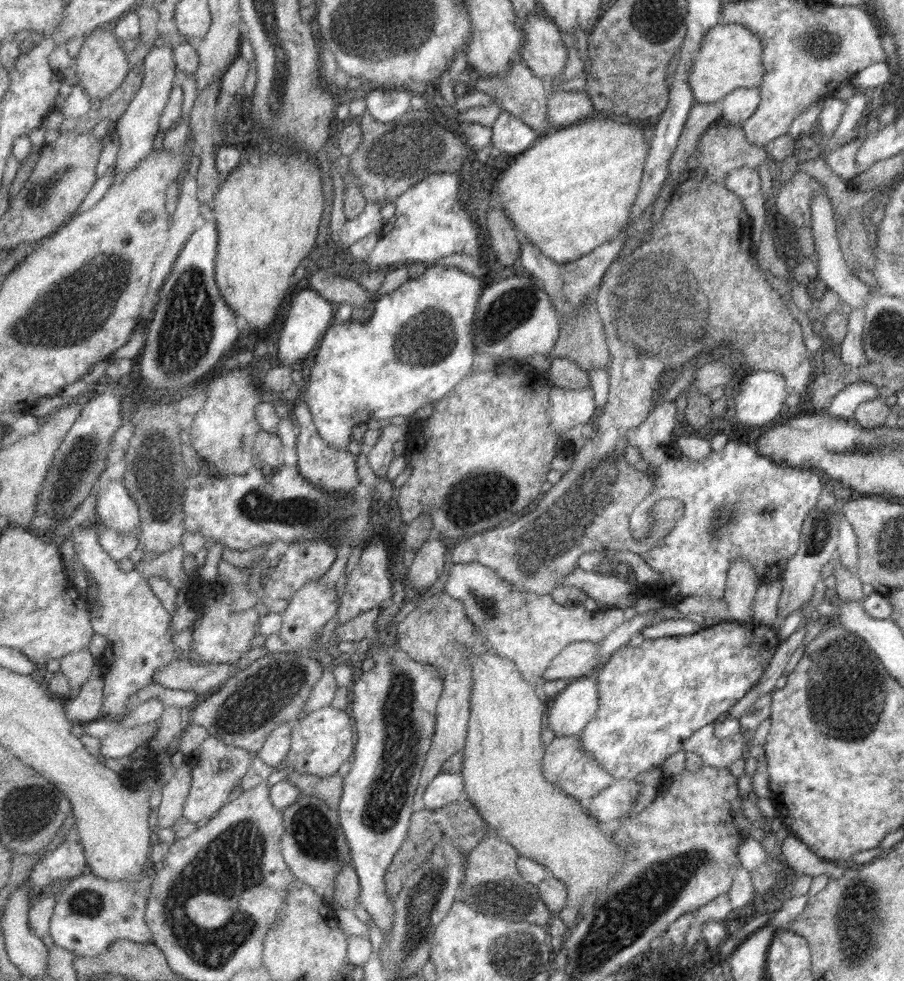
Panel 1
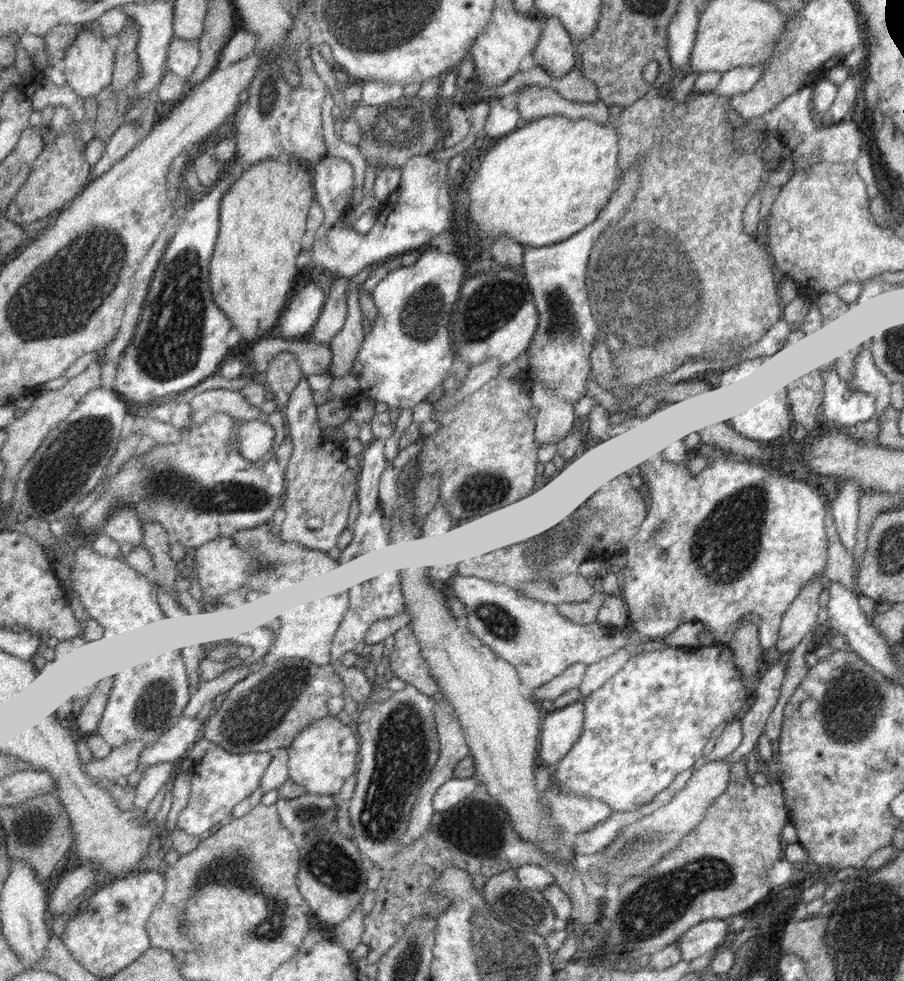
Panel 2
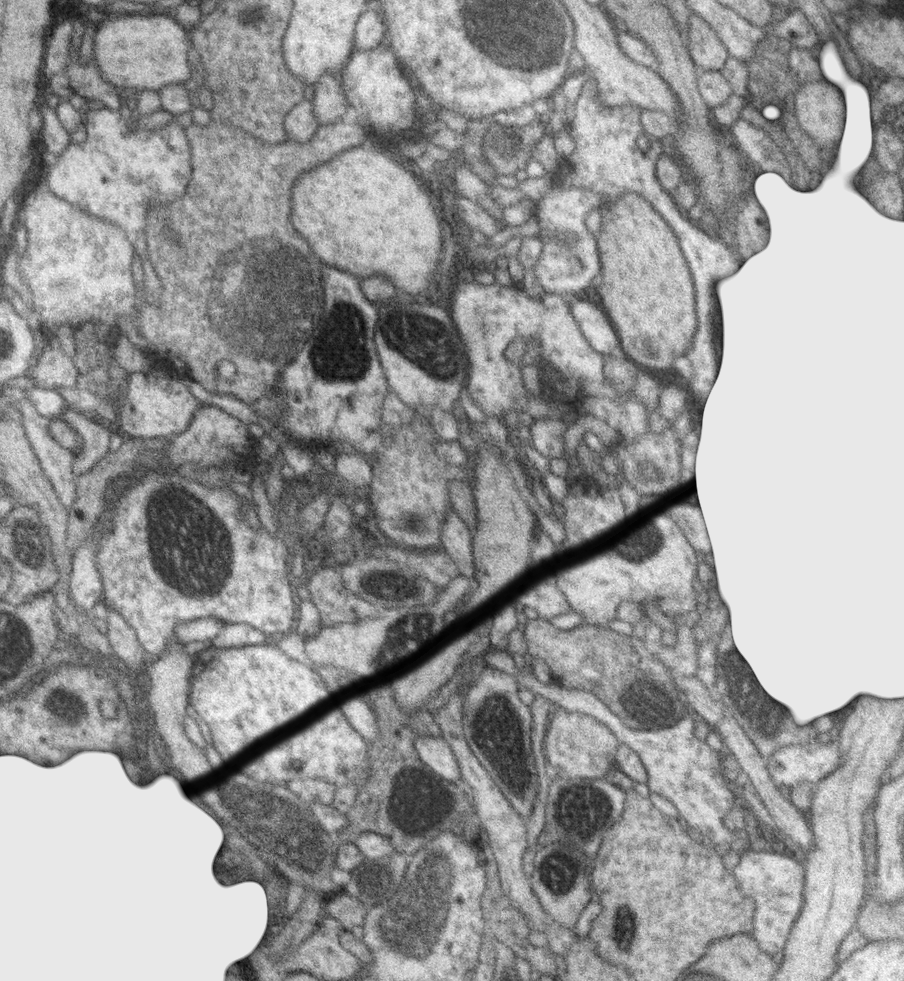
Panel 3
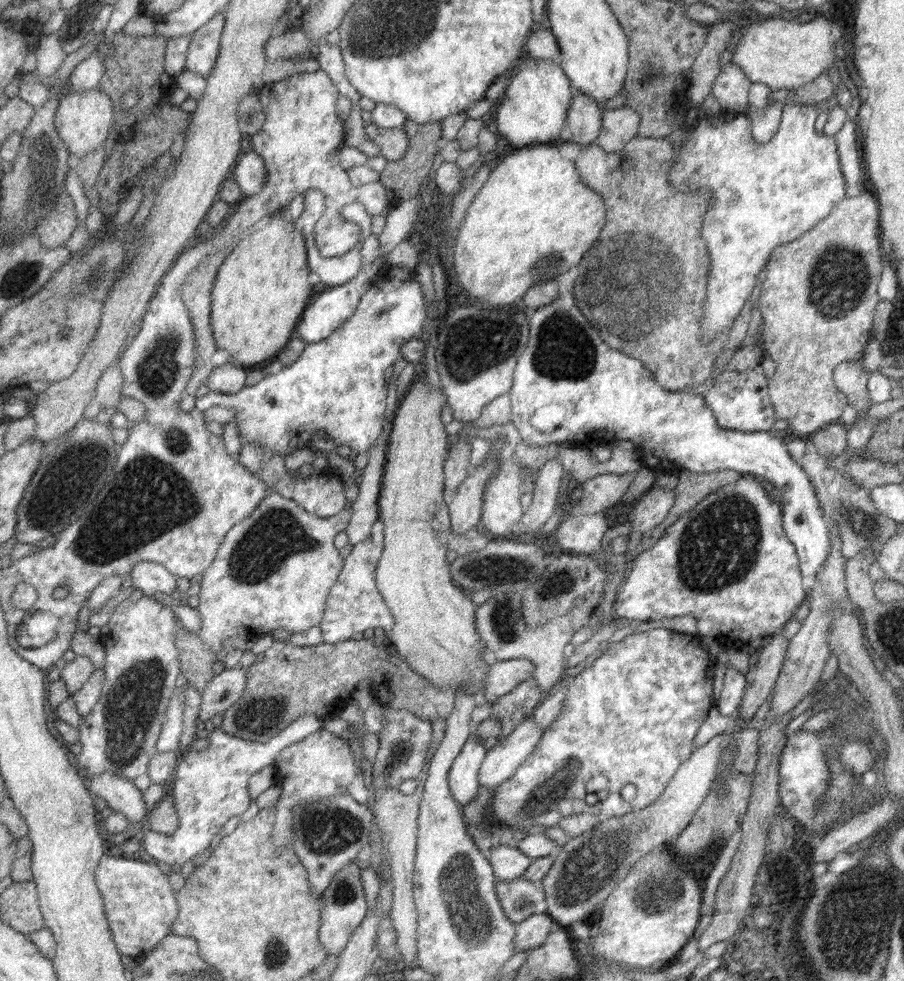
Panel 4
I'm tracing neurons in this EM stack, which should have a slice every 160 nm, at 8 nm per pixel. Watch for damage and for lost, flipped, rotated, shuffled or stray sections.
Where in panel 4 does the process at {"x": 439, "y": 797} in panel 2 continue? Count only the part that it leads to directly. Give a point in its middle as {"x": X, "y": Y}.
{"x": 462, "y": 779}

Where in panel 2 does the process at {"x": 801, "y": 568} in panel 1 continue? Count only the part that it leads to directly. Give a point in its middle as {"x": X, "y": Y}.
{"x": 798, "y": 619}

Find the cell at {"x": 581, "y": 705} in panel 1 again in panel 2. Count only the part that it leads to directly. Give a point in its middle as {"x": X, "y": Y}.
{"x": 559, "y": 731}

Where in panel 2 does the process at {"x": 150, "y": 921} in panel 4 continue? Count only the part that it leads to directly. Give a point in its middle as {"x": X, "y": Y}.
{"x": 106, "y": 933}

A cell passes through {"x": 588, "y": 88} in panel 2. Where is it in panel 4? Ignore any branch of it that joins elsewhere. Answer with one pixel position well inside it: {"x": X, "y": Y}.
{"x": 618, "y": 126}

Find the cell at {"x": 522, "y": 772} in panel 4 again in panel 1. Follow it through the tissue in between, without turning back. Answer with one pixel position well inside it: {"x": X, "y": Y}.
{"x": 650, "y": 698}

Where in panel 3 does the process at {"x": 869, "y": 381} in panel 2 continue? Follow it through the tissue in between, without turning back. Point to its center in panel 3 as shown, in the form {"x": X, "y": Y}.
{"x": 57, "y": 462}

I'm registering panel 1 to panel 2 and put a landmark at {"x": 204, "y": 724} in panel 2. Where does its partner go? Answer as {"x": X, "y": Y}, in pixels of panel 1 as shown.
{"x": 199, "y": 712}

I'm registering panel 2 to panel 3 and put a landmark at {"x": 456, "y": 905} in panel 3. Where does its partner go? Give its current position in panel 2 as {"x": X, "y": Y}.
{"x": 446, "y": 925}

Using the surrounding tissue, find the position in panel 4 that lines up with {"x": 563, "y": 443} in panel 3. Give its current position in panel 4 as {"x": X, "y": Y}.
{"x": 348, "y": 428}

